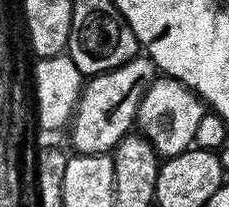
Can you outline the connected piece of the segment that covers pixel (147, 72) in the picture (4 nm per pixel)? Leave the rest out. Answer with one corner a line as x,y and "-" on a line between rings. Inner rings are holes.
139,55
126,65
89,78
83,84
78,105
68,122
70,141
74,144
73,152
109,154
113,151
126,138
127,133
135,128
138,108
155,76
154,62
145,55

